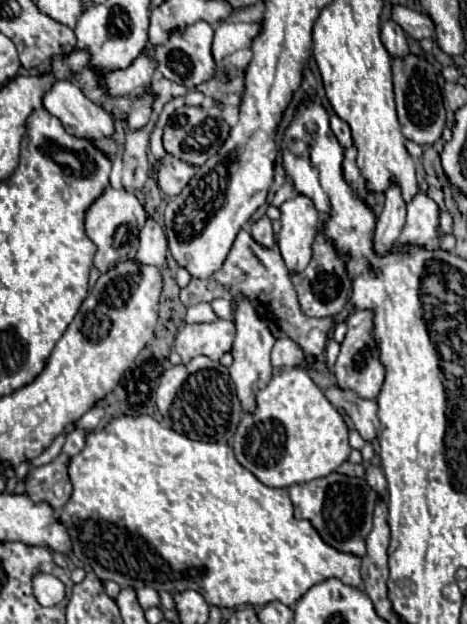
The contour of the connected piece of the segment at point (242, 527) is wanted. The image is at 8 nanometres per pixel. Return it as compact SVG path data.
M117 416L111 418L105 428L101 430L89 430L85 434L85 448L69 458L67 464L69 480L73 484L73 492L69 502L65 504L63 512L59 514L59 522L67 526L69 538L73 542L73 554L83 560L83 564L89 564L93 572L105 582L113 580L121 588L155 588L157 592L165 590L171 594L179 594L185 590L195 590L203 594L207 604L219 606L219 608L237 608L241 604L251 604L251 606L265 606L273 600L279 600L287 606L293 606L313 584L319 584L327 578L339 578L341 582L349 586L361 586L361 558L359 556L349 556L345 552L337 552L335 548L329 548L319 536L317 530L307 522L307 520L295 520L293 518L293 504L289 500L289 494L285 488L271 488L259 482L245 466L241 466L233 454L233 448L227 444L217 444L217 442L193 442L183 434L177 434L171 428L161 426L153 416Z

